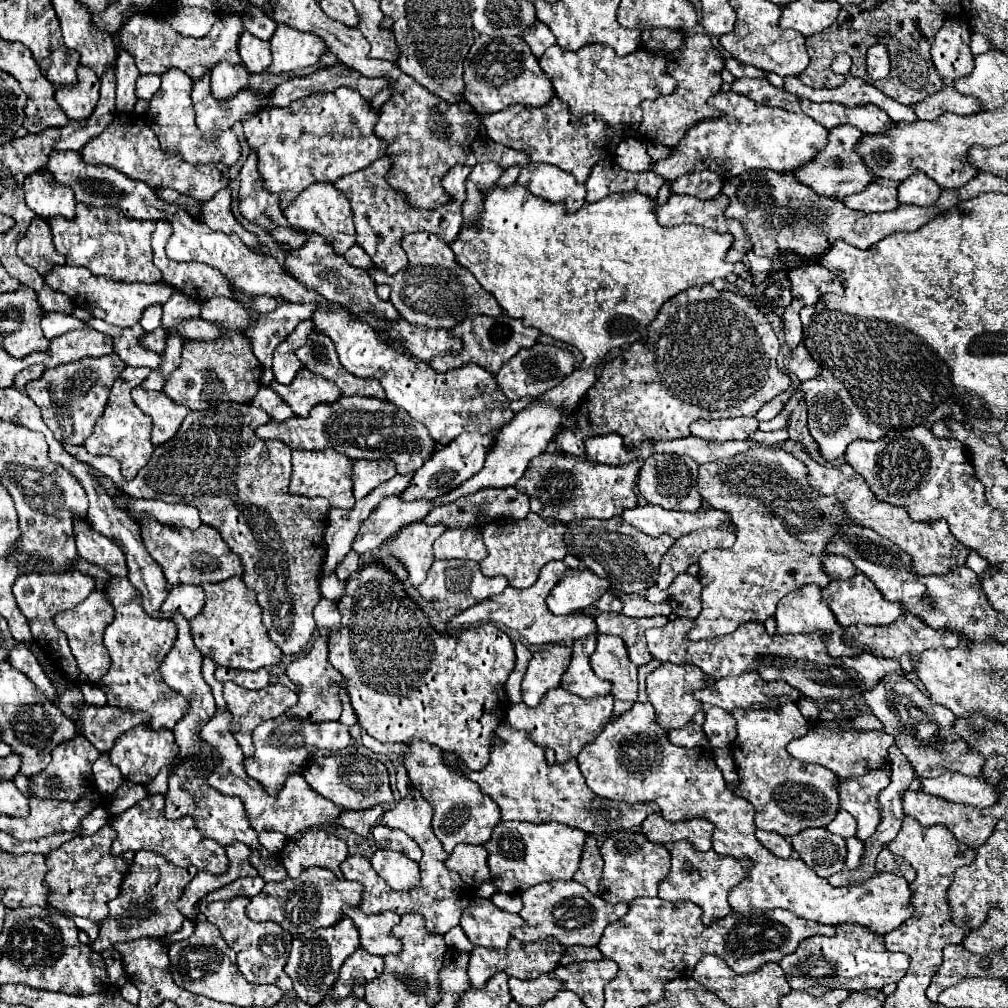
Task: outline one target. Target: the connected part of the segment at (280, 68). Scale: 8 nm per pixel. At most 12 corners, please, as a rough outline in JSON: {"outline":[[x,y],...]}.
{"outline":[[277,25],[267,73],[311,67],[325,41],[313,33]]}

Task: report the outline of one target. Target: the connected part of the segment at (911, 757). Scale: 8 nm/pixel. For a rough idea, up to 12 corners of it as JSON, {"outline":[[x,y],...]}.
{"outline":[[905,675],[863,691],[919,777],[981,773],[955,715]]}

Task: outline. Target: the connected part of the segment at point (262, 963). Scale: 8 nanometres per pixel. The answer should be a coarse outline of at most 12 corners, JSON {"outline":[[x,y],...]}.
{"outline":[[247,897],[201,905],[247,981],[287,993],[291,935],[253,923]]}

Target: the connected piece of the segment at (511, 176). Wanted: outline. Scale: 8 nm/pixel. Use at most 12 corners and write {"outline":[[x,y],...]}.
{"outline":[[519,165],[505,169],[497,185],[511,187],[517,181]]}

